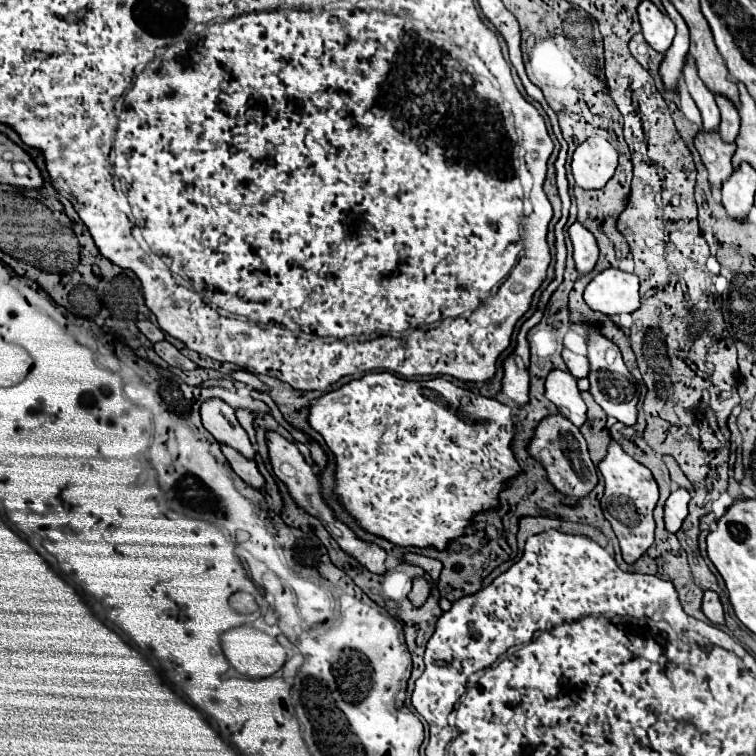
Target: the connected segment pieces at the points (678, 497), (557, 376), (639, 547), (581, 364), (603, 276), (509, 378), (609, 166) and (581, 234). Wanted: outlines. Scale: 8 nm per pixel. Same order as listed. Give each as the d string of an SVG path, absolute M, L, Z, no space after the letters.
M677 488L671 492L671 496L665 502L665 528L669 532L677 532L687 516L687 504L689 504L689 492L685 488Z
M551 370L547 376L547 382L545 382L545 396L575 426L581 426L585 422L587 406L581 400L577 380L571 374L567 374L563 370Z
M611 438L607 446L605 458L599 462L599 472L603 474L605 480L605 492L601 498L601 510L605 518L611 522L613 532L617 534L617 540L621 544L623 560L633 564L639 560L647 548L653 544L653 508L659 500L659 488L653 478L653 474L641 466L637 460L633 460L629 454L621 450L621 446Z
M563 348L563 354L561 354L561 356L563 356L569 372L571 372L575 378L583 378L583 376L589 374L589 362L587 362L585 356L575 354L575 352L571 352L569 348Z
M607 268L589 282L583 298L589 308L607 316L635 312L639 308L639 278L619 268Z
M509 356L503 362L503 394L507 398L511 398L517 404L525 404L529 400L527 392L529 392L529 372L527 370L519 370L515 360Z
M587 138L575 152L571 172L575 184L593 190L603 188L617 168L617 150L605 138Z
M579 222L569 226L569 238L573 242L573 260L575 260L575 270L579 276L589 274L595 268L599 248L593 238L593 234L581 226Z

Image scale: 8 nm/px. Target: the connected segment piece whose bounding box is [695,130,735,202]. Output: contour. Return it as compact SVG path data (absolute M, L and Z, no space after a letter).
M717 130L715 132L701 132L701 138L695 138L695 148L709 172L709 186L713 192L715 202L721 202L721 186L729 174L733 174L731 156L735 152L735 144L725 144Z

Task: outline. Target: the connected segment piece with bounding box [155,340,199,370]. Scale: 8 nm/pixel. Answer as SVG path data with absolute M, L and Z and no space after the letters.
M161 340L161 342L157 342L155 344L155 352L169 364L169 366L173 366L173 368L179 368L179 370L195 370L195 368L199 368L195 362L191 362L189 358L185 358L171 342L167 342L167 340Z

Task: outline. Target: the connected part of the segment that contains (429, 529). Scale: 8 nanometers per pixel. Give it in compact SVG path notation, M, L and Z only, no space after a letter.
M369 372L365 374L363 378L359 380L351 380L349 384L341 386L339 390L333 390L317 400L311 402L309 406L309 424L313 426L313 430L317 430L329 450L335 454L335 460L337 460L337 496L339 500L343 502L343 506L355 516L355 520L371 534L377 534L377 536L383 536L387 538L389 542L397 544L397 546L435 546L439 550L447 548L447 544L461 536L465 526L471 522L471 518L477 514L477 512L483 512L483 510L489 510L489 508L495 508L497 506L497 496L501 492L501 488L505 486L505 482L515 476L521 468L519 464L515 462L513 458L513 452L511 452L511 438L513 438L513 420L511 420L511 410L493 400L493 398L485 398L481 394L473 394L465 388L459 388L455 386L453 382L445 380L445 378L433 378L433 380L405 380L401 376L395 376L391 372Z

